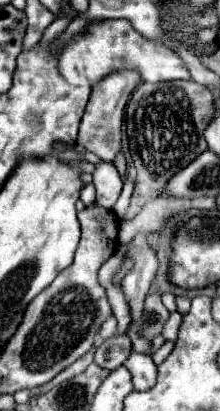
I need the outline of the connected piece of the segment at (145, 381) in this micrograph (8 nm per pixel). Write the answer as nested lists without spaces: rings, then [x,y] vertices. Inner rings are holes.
[[[132,352],[132,356],[126,360],[124,364],[130,374],[132,374],[132,380],[134,380],[134,390],[142,392],[142,390],[148,390],[156,384],[156,364],[152,362],[152,358],[148,354],[138,354],[138,352]]]

